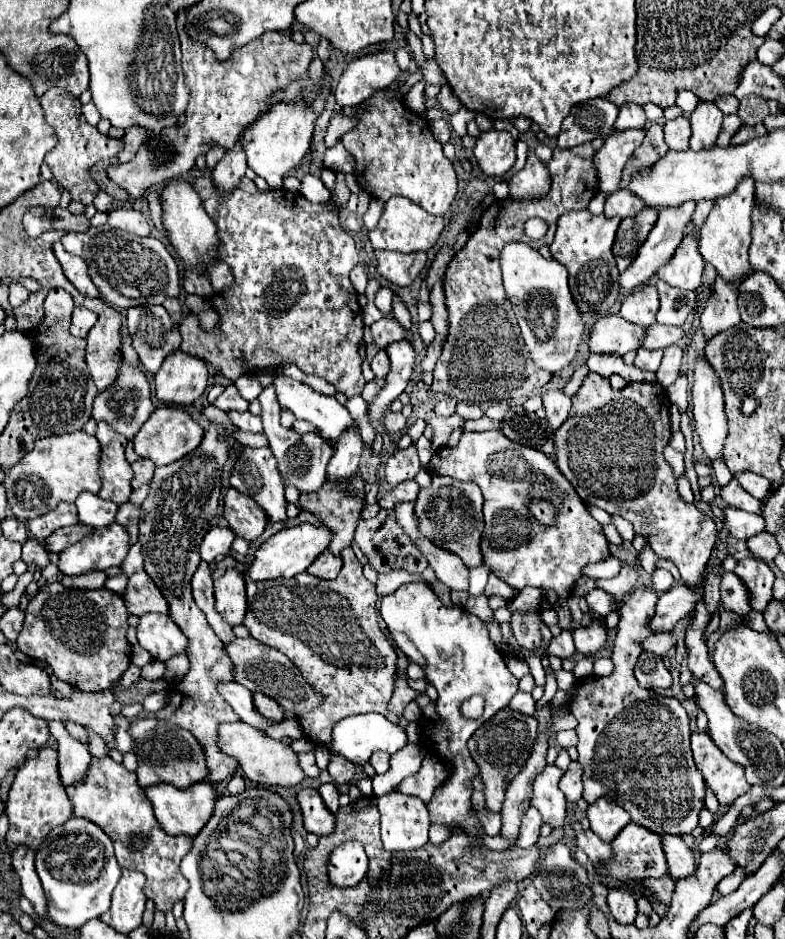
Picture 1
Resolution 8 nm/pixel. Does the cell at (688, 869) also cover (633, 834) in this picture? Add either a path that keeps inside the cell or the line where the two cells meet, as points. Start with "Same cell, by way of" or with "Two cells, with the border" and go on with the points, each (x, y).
Two cells, with the border (662, 836), (662, 844), (665, 850), (667, 865), (670, 874)

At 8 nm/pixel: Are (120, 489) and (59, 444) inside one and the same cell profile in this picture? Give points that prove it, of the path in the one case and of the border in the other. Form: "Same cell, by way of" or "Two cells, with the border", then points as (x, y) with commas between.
Two cells, with the border (95, 436), (101, 446), (101, 452), (98, 462), (98, 474), (102, 483), (102, 487), (99, 491), (99, 494)

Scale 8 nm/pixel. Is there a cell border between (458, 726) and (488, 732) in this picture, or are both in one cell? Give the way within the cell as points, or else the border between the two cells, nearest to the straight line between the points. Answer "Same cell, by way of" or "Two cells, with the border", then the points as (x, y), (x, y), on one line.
Two cells, with the border (478, 775), (477, 764), (473, 761), (471, 753), (469, 753), (469, 739), (483, 723), (492, 719), (501, 709), (508, 707)

